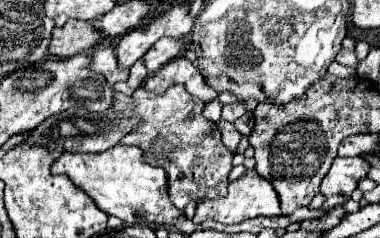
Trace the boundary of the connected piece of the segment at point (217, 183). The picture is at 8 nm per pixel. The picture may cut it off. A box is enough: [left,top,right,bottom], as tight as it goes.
[112,85,234,209]

